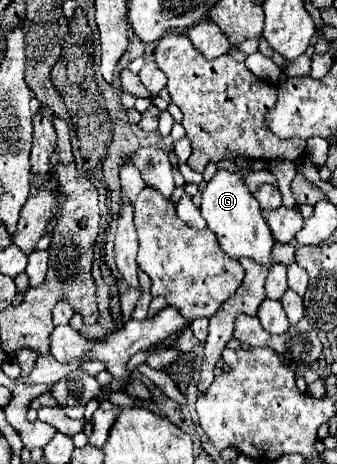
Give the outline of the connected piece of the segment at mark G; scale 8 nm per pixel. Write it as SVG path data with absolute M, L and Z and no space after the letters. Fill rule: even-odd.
M217 170L217 174L207 182L203 194L201 194L201 216L207 220L207 226L215 232L219 248L225 256L239 260L239 258L251 258L263 268L271 268L271 248L275 244L271 230L267 222L261 216L259 202L253 198L253 194L245 188L243 176L233 174L227 170Z

